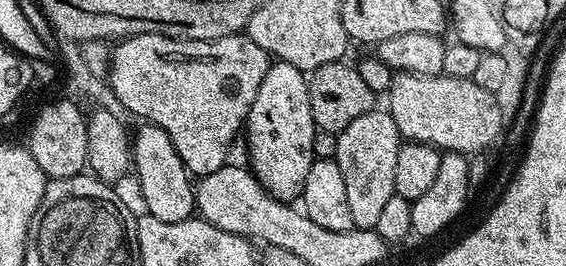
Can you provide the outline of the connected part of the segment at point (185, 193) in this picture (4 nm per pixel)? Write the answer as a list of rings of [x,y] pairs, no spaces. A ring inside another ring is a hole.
[[[139,125],[138,135],[132,138],[132,170],[138,173],[138,186],[146,201],[145,213],[156,216],[156,220],[179,222],[188,220],[195,213],[195,183],[186,166],[180,160],[169,136],[159,126]]]

